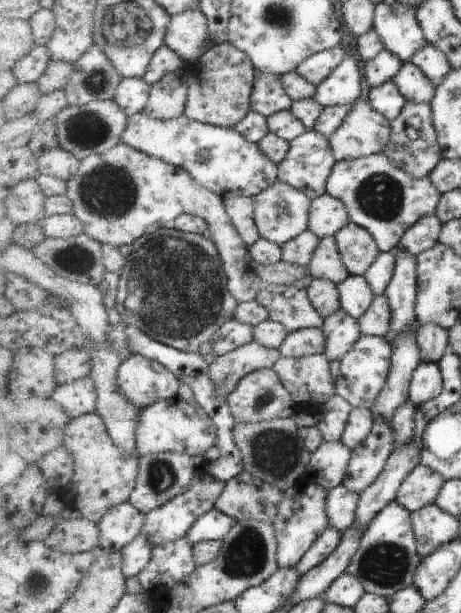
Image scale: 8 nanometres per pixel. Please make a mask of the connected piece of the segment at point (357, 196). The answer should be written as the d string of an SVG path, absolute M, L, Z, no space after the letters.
M385 152L363 157L359 160L340 161L337 169L334 170L330 178L328 193L335 198L341 199L348 207L351 220L359 226L365 227L377 240L381 252L394 252L401 246L405 235L422 218L435 216L439 212L443 194L434 185L430 177L417 180L416 177L409 176L397 163L394 163Z

